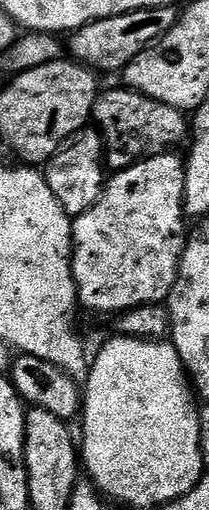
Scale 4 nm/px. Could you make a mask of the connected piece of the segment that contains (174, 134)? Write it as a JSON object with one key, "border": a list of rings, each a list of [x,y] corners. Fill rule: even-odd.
{"border":[[[133,87],[99,92],[94,100],[92,121],[98,124],[96,132],[102,136],[104,160],[114,171],[126,169],[146,157],[177,150],[177,145],[188,137],[188,117],[183,110],[152,99]]]}

